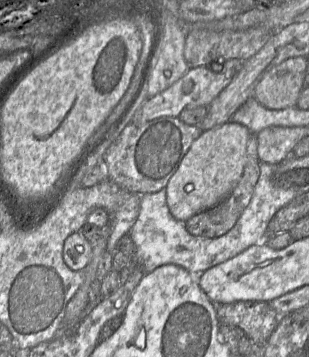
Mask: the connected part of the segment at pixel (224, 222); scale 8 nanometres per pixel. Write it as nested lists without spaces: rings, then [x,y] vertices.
[[[251,133],[246,152],[243,174],[232,192],[216,206],[200,212],[185,222],[187,231],[194,236],[218,238],[230,231],[251,201],[260,175],[257,135]]]

